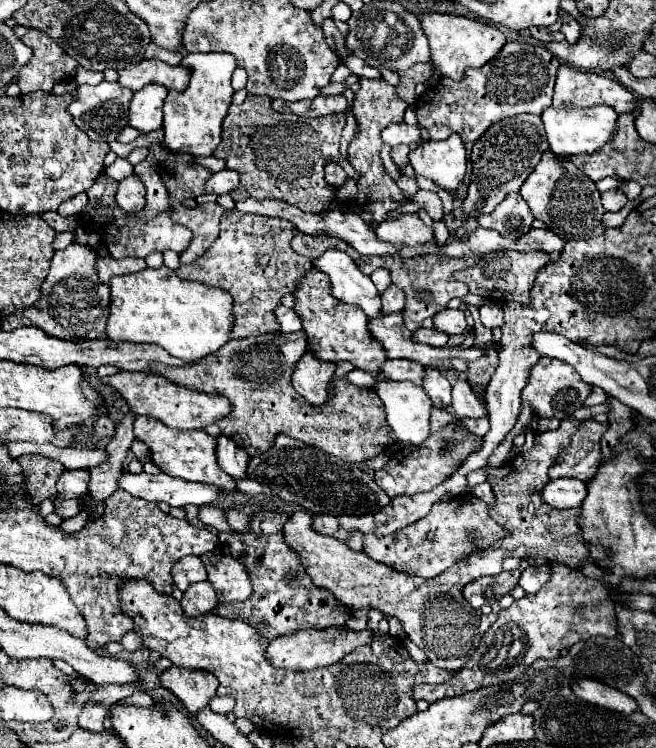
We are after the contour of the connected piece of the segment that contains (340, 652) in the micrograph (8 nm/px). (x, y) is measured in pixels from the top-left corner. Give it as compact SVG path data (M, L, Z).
M330 626L330 628L324 628L324 630L306 628L306 630L298 630L294 634L284 634L284 636L278 636L274 640L270 640L266 650L264 650L264 654L266 654L266 660L274 668L316 670L316 668L324 668L324 666L330 666L330 664L342 660L354 648L370 644L370 640L372 640L372 632L370 630L354 632L354 630L348 630L348 628L340 628L338 630L336 626Z

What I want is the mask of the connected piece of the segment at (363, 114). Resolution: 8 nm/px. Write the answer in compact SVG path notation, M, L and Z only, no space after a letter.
M362 78L360 80L362 88L356 92L354 98L354 106L352 112L356 116L358 122L358 136L350 142L348 146L348 158L352 162L352 166L362 174L362 178L358 180L358 196L356 200L350 200L350 208L354 214L362 216L366 220L366 224L374 230L390 210L396 210L408 202L412 202L412 196L404 194L396 182L392 180L392 176L386 172L382 160L380 160L380 148L382 148L382 138L380 132L396 122L404 120L404 112L408 108L408 104L404 100L400 100L394 92L394 86L390 86L386 80L370 80L370 78Z

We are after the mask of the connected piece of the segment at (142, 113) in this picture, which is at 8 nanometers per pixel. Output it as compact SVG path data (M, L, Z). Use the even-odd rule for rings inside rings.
M146 84L130 102L130 126L142 134L162 128L162 106L168 90L162 84Z

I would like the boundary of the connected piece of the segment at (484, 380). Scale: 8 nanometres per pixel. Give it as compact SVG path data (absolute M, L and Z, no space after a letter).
M492 348L476 362L468 362L468 382L470 384L488 384L492 374L496 372L496 366L498 366L498 352L494 352Z

